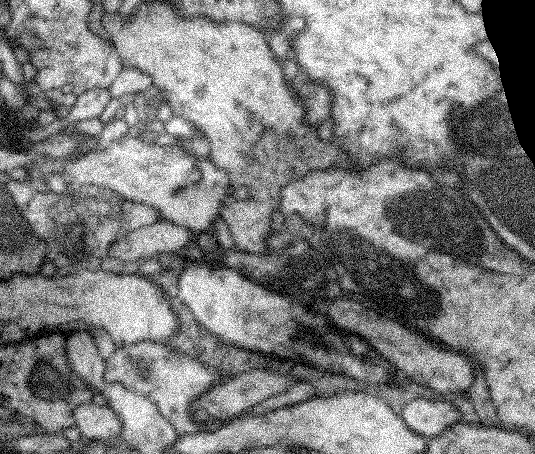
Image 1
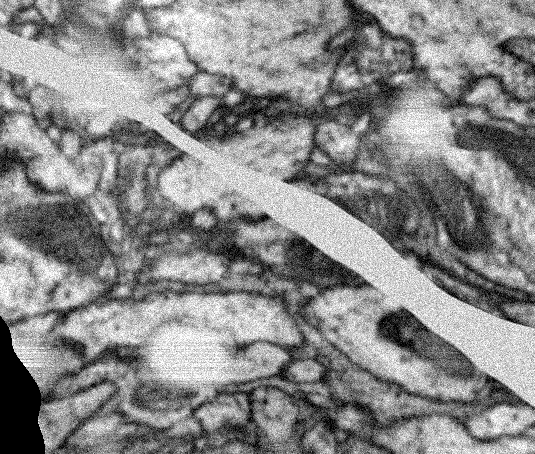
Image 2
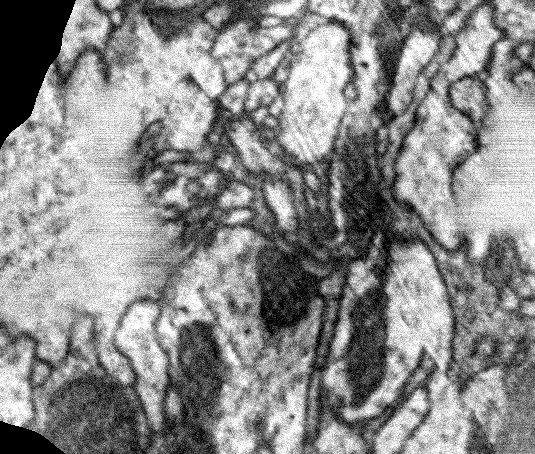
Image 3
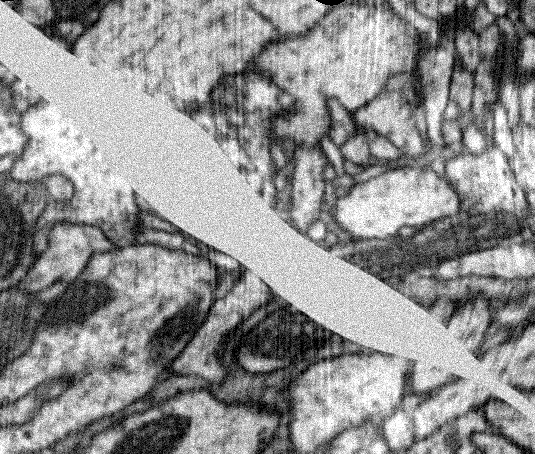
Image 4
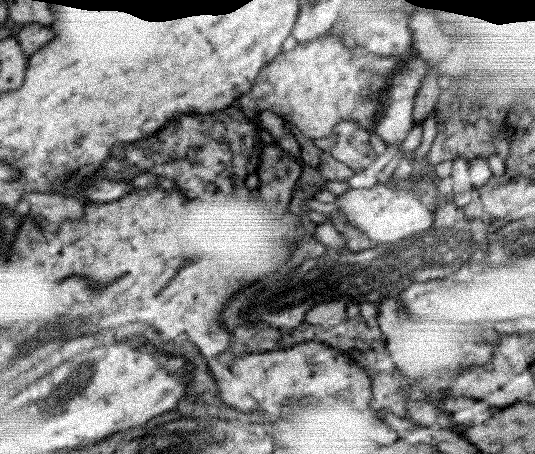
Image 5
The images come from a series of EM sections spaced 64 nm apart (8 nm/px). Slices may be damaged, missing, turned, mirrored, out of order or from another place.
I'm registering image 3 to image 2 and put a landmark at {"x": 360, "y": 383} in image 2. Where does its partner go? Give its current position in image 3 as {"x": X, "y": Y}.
{"x": 463, "y": 319}

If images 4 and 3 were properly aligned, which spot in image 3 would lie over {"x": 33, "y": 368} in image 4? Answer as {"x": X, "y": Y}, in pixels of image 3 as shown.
{"x": 235, "y": 430}

